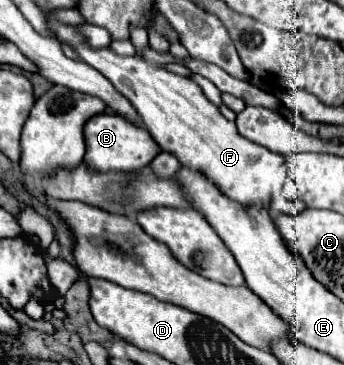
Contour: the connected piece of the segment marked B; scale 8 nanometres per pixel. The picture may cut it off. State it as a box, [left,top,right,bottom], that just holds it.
[84,114,158,172]

